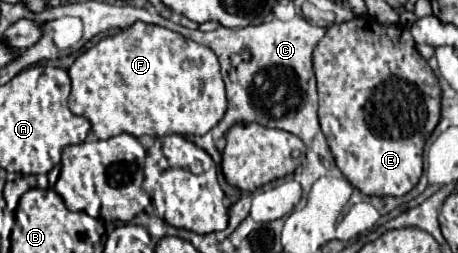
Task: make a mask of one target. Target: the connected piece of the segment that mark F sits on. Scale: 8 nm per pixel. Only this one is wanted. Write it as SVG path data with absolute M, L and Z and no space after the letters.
M134 23L114 37L102 39L72 63L68 75L72 81L68 107L74 115L90 121L98 139L108 139L120 133L130 133L134 137L162 137L172 133L206 135L226 113L226 91L218 57L208 47L158 25Z

